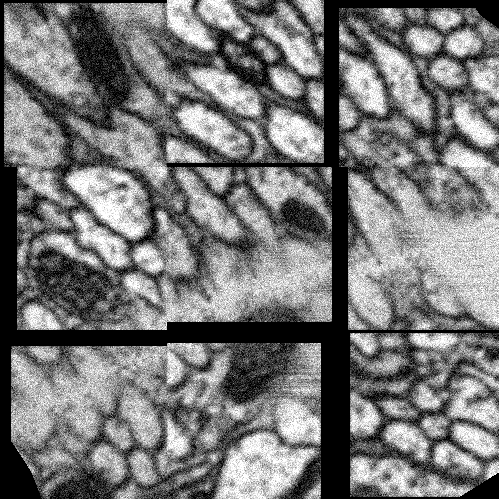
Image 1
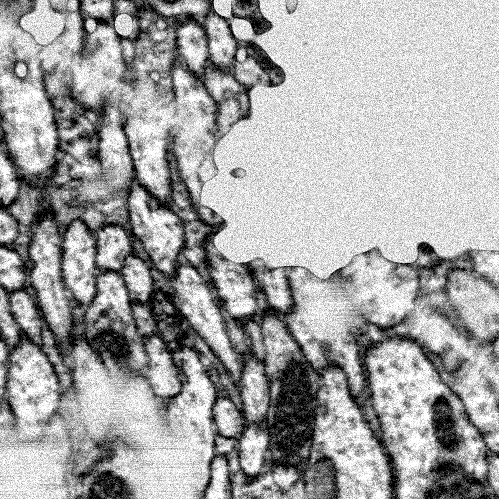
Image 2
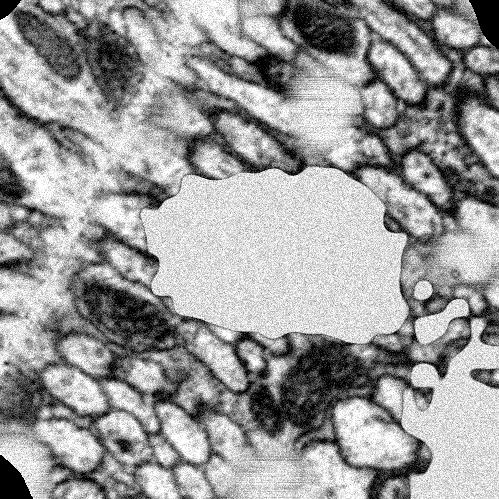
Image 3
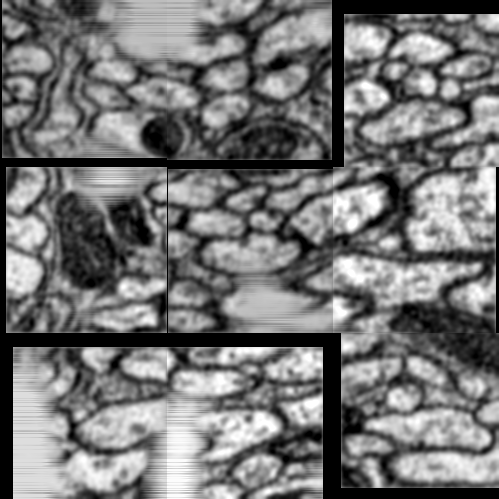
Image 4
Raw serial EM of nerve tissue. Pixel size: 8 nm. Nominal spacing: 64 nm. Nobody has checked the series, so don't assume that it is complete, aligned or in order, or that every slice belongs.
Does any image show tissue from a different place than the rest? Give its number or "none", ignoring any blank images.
none

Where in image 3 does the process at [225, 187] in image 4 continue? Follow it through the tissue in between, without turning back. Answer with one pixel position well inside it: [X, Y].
[221, 359]

